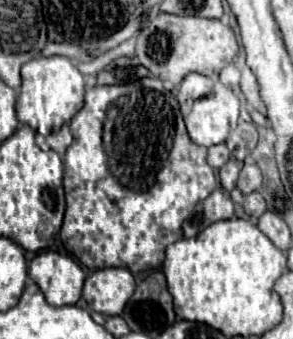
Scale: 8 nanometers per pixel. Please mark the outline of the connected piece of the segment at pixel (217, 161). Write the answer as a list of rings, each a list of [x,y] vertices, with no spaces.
[[[225,144],[211,146],[209,152],[207,152],[207,162],[209,162],[209,166],[213,166],[213,168],[221,168],[229,158],[231,158],[231,154],[229,154],[229,150],[227,150]]]

